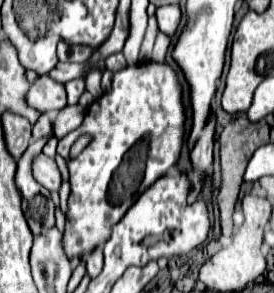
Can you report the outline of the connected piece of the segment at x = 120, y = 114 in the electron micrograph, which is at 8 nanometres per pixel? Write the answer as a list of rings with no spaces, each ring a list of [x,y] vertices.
[[[140,62],[134,66],[126,66],[124,70],[114,74],[112,90],[102,94],[84,116],[84,122],[66,134],[58,142],[58,154],[68,158],[72,144],[82,136],[90,134],[90,144],[68,162],[70,168],[70,200],[68,200],[68,222],[64,232],[64,248],[66,254],[74,258],[82,258],[92,252],[98,244],[108,240],[110,228],[118,222],[130,206],[116,206],[108,198],[108,184],[112,180],[114,170],[120,166],[128,148],[132,148],[142,136],[150,140],[150,152],[146,160],[146,174],[140,184],[136,198],[154,182],[158,176],[164,176],[176,162],[186,136],[186,108],[182,100],[182,84],[178,80],[178,72],[170,64],[158,62]]]

